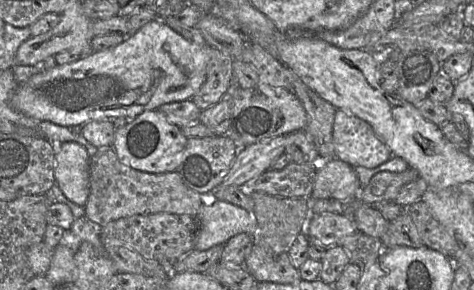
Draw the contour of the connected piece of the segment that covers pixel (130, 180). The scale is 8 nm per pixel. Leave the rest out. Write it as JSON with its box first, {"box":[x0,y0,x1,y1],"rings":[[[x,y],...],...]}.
{"box":[85,148,203,227],"rings":[[[100,148],[90,159],[89,197],[85,216],[103,227],[111,221],[134,215],[167,213],[198,216],[203,196],[189,189],[177,172],[151,174],[132,169],[120,162],[114,148]]]}

